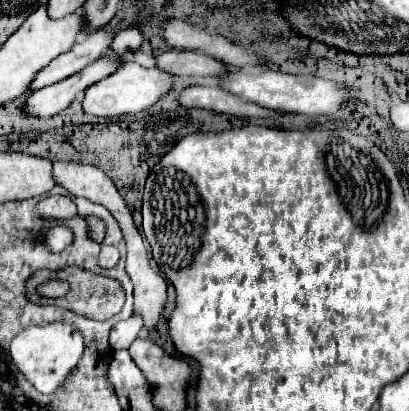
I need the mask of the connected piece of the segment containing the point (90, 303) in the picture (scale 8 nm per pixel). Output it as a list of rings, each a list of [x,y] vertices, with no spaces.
[[[74,266],[66,268],[66,270],[60,270],[56,274],[52,274],[48,270],[40,270],[38,274],[34,274],[28,280],[28,298],[32,302],[44,304],[44,298],[38,294],[38,288],[44,282],[48,282],[48,280],[66,280],[70,284],[70,290],[64,296],[60,296],[60,298],[46,298],[46,304],[68,308],[72,312],[78,312],[78,314],[94,318],[94,320],[108,320],[110,316],[118,314],[118,310],[122,310],[122,306],[124,306],[124,290],[122,290],[122,286],[120,286],[118,280],[106,278],[106,276],[96,276],[96,274],[90,274],[90,272],[86,272],[82,268],[74,268]]]

